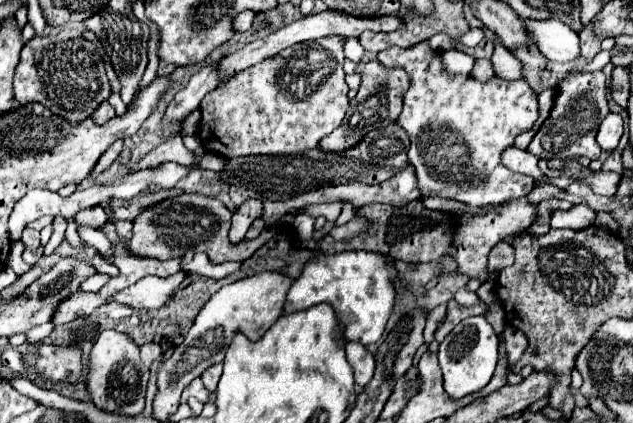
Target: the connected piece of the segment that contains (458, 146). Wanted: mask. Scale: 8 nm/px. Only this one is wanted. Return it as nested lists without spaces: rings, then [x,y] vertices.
[[[420,42],[408,50],[398,46],[382,50],[376,60],[384,68],[400,66],[410,76],[410,88],[404,94],[404,110],[398,116],[398,124],[410,136],[408,162],[416,170],[422,196],[440,196],[468,206],[486,208],[520,198],[516,194],[522,194],[524,198],[534,188],[534,178],[508,170],[500,160],[502,152],[514,144],[514,138],[522,132],[528,132],[538,120],[538,94],[524,78],[510,82],[494,76],[488,82],[480,82],[472,76],[448,76],[448,72],[442,68],[442,54],[432,50],[426,42]]]

